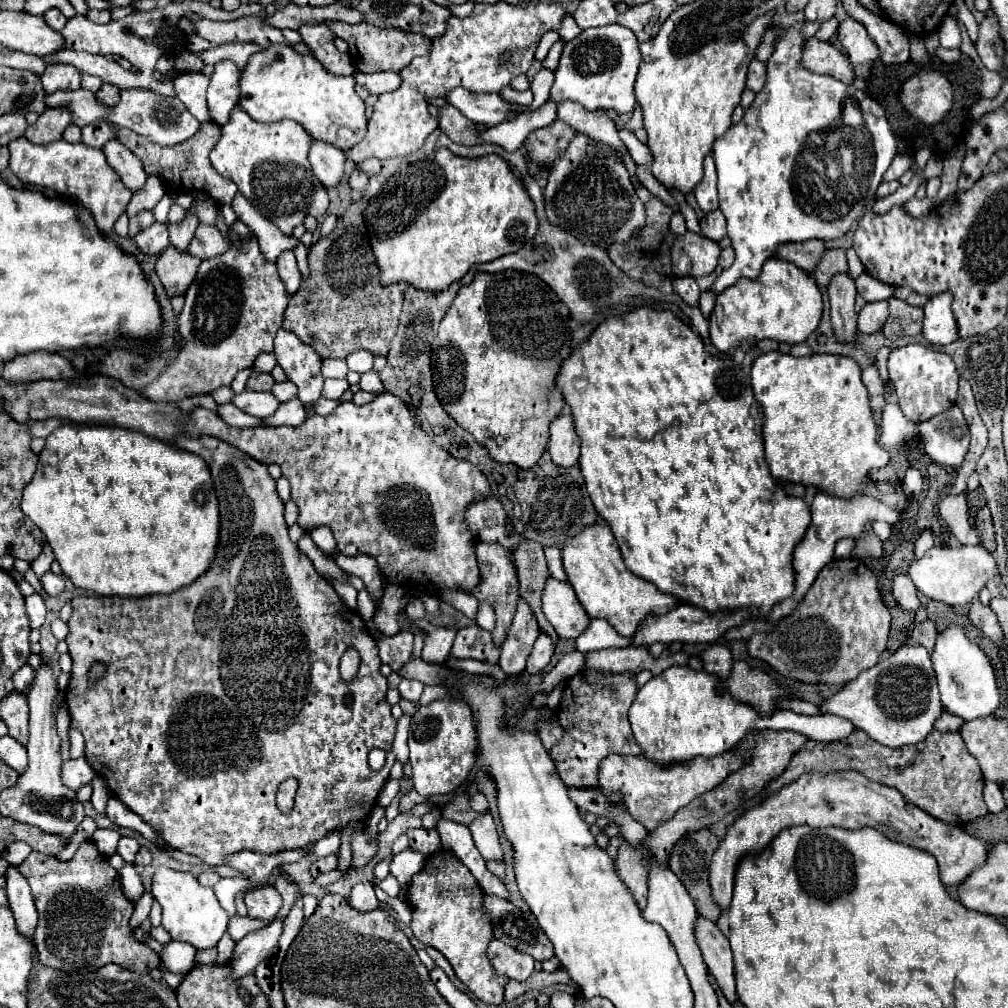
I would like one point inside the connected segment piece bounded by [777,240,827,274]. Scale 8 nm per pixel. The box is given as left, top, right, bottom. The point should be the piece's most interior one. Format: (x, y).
(806, 256)

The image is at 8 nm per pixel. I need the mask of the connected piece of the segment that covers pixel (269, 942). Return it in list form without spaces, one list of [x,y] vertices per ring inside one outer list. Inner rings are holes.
[[[273,920],[267,928],[249,932],[243,940],[239,940],[229,960],[229,966],[233,968],[231,978],[241,980],[243,976],[253,974],[255,966],[267,958],[267,952],[271,952],[277,946],[281,932],[283,932],[283,922]]]

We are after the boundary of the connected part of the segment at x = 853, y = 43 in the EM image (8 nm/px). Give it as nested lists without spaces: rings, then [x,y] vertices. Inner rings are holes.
[[[849,16],[845,22],[841,22],[837,38],[839,38],[841,46],[845,48],[851,64],[859,66],[859,64],[869,64],[869,62],[879,60],[877,44],[869,38],[865,26],[861,22],[857,22],[855,18]]]

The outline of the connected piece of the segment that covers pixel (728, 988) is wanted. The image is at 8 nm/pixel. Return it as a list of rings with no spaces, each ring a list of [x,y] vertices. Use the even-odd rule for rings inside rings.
[[[697,920],[695,936],[699,948],[703,952],[703,960],[715,978],[719,990],[729,1000],[729,1004],[737,1002],[735,990],[735,972],[733,972],[733,952],[729,948],[729,940],[721,934],[721,930],[709,920]]]

